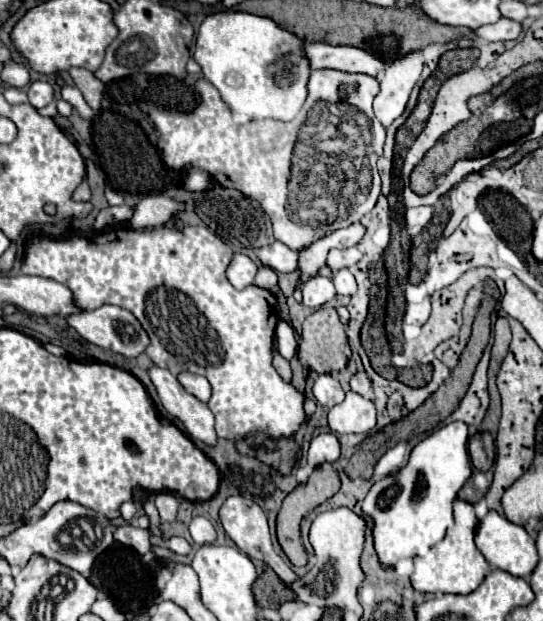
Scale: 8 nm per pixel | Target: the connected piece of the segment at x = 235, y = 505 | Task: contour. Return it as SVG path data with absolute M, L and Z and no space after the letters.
M229 496L225 500L225 504L221 506L221 524L227 532L227 536L235 542L235 546L245 552L249 558L253 560L261 560L267 566L271 566L275 570L275 574L283 580L283 582L293 582L297 580L297 574L279 558L279 554L275 554L273 546L271 546L271 536L269 536L269 526L267 526L267 516L265 512L259 508L259 504L255 504L253 500L247 500L243 496Z

